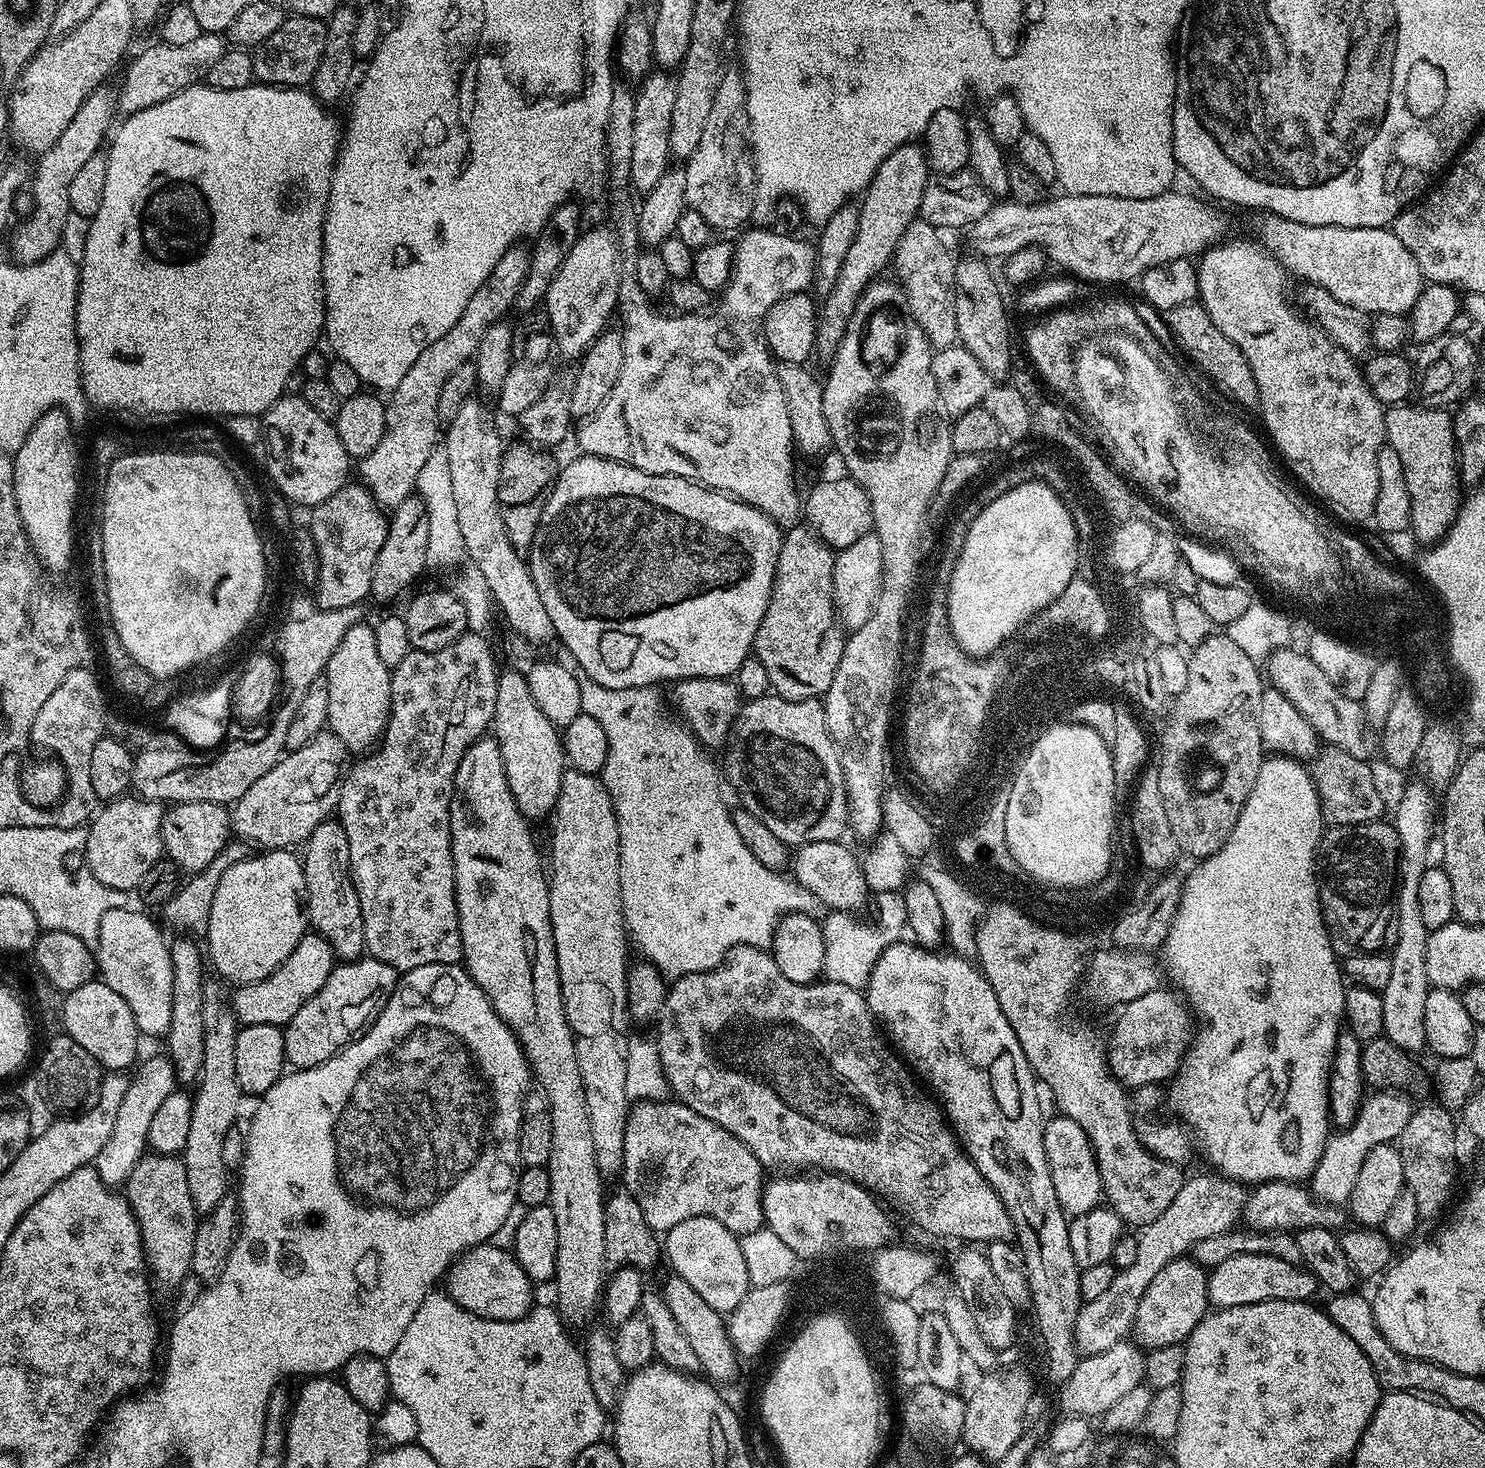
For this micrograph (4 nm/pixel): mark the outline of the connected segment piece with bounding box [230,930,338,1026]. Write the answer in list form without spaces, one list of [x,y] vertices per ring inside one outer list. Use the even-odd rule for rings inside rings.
[[[305,931],[298,946],[294,946],[290,958],[286,958],[286,962],[282,962],[274,974],[253,984],[241,984],[235,989],[236,993],[231,993],[232,1013],[241,1025],[288,1024],[290,1018],[294,1018],[294,1014],[298,1014],[298,1010],[302,1010],[302,1006],[306,1006],[306,1002],[310,1002],[310,998],[314,998],[322,986],[326,986],[326,978],[330,978],[337,963],[330,942],[326,942],[326,938],[317,932]]]

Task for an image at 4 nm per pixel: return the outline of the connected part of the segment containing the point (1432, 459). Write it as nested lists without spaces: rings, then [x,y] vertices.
[[[1408,402],[1393,404],[1385,411],[1384,435],[1387,447],[1398,450],[1398,458],[1402,458],[1402,474],[1406,474],[1406,490],[1410,490],[1411,535],[1416,535],[1421,540],[1421,545],[1431,546],[1449,532],[1462,507],[1462,495],[1459,492],[1461,489],[1458,487],[1460,470],[1456,454],[1456,435],[1452,429],[1452,416],[1444,408],[1411,408],[1410,405]]]

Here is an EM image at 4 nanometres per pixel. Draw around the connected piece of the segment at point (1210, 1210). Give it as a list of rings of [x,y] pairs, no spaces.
[[[1205,1173],[1187,1177],[1182,1189],[1178,1190],[1177,1197],[1170,1202],[1169,1209],[1139,1231],[1138,1251],[1131,1268],[1138,1270],[1136,1274],[1140,1278],[1152,1282],[1163,1266],[1189,1253],[1193,1245],[1202,1238],[1231,1231],[1243,1217],[1244,1204],[1248,1197],[1245,1187],[1239,1181],[1217,1173]]]

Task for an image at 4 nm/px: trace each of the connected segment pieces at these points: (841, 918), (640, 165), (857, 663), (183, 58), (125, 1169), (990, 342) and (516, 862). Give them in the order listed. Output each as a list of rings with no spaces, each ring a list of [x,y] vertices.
[[[899,891],[894,892],[877,892],[874,896],[874,904],[876,900],[876,917],[873,918],[872,924],[867,924],[864,920],[859,920],[861,917],[859,915],[850,912],[837,912],[835,910],[829,911],[828,917],[823,917],[822,927],[824,929],[824,971],[823,975],[829,980],[838,982],[842,986],[850,986],[851,988],[858,988],[861,990],[867,989],[868,983],[870,982],[870,974],[874,970],[874,966],[878,962],[878,958],[882,958],[882,954],[886,951],[891,944],[897,943],[901,939],[900,935],[905,935],[906,932],[906,902],[904,901],[903,895]]]
[[[656,70],[639,85],[634,106],[634,150],[630,154],[630,184],[640,194],[658,186],[662,174],[670,167],[670,120],[674,118],[677,81],[667,71]]]
[[[889,278],[877,279],[875,282],[868,285],[864,289],[864,293],[858,298],[858,306],[854,306],[854,314],[850,314],[848,325],[846,326],[846,334],[842,338],[842,342],[836,345],[836,354],[831,357],[830,364],[832,369],[828,372],[828,380],[823,381],[822,394],[822,410],[825,411],[826,422],[829,426],[829,432],[832,435],[832,443],[835,451],[840,451],[840,456],[844,459],[844,464],[848,467],[847,475],[853,480],[857,480],[862,486],[862,490],[866,490],[866,494],[870,498],[870,510],[872,511],[872,527],[875,531],[878,542],[882,542],[882,566],[884,573],[880,579],[880,592],[876,595],[876,605],[870,614],[870,618],[866,618],[866,626],[858,626],[858,630],[851,633],[845,639],[844,649],[842,650],[842,662],[838,662],[838,671],[840,676],[882,676],[882,668],[892,668],[890,674],[898,674],[901,671],[901,666],[895,663],[896,659],[896,643],[899,639],[900,625],[900,610],[904,604],[904,596],[908,593],[908,584],[911,584],[913,568],[916,568],[916,561],[920,550],[921,531],[926,526],[924,520],[928,516],[928,507],[932,504],[932,499],[937,499],[940,491],[940,483],[948,469],[948,463],[952,461],[954,455],[952,451],[952,426],[946,419],[940,417],[942,413],[942,405],[940,402],[940,391],[936,385],[934,378],[934,370],[932,369],[932,353],[934,351],[931,344],[928,343],[928,336],[922,330],[922,326],[918,326],[918,322],[907,311],[906,297],[903,288],[895,279]]]
[[[201,32],[200,36],[194,38],[194,42],[188,43],[187,46],[155,43],[136,57],[133,55],[127,61],[128,69],[127,64],[123,69],[124,93],[121,91],[118,96],[118,108],[121,113],[141,112],[178,94],[183,88],[199,85],[207,77],[210,66],[214,66],[214,62],[218,62],[218,58],[222,58],[226,50],[225,37],[219,32]]]
[[[167,1055],[154,1056],[144,1063],[141,1061],[137,1070],[135,1076],[133,1073],[126,1095],[118,1108],[110,1139],[102,1146],[94,1161],[97,1174],[111,1188],[118,1188],[127,1183],[134,1166],[147,1151],[150,1123],[155,1111],[162,1106],[163,1099],[176,1090],[178,1084],[176,1070]]]
[[[976,254],[956,260],[955,266],[955,317],[958,323],[957,339],[970,350],[974,358],[983,366],[985,371],[994,378],[1007,375],[1011,369],[1010,332],[1008,316],[1002,294],[992,274],[989,264],[983,257]]]
[[[485,734],[479,737],[468,749],[462,758],[462,762],[456,771],[454,787],[452,787],[452,805],[450,806],[450,830],[452,831],[452,857],[454,858],[454,878],[456,879],[456,909],[458,910],[458,922],[462,934],[462,950],[464,951],[463,967],[468,969],[468,976],[486,994],[488,1001],[494,1006],[494,1010],[500,1015],[500,1020],[506,1022],[506,1026],[520,1042],[524,1055],[534,1073],[535,1083],[541,1084],[543,1095],[550,1105],[550,1119],[552,1121],[552,1149],[546,1165],[550,1174],[550,1198],[547,1205],[554,1210],[554,1226],[558,1226],[558,1254],[556,1255],[556,1284],[555,1307],[561,1317],[569,1325],[584,1324],[595,1312],[602,1300],[602,1293],[606,1283],[606,1265],[604,1255],[606,1254],[606,1226],[604,1225],[604,1201],[606,1199],[605,1181],[602,1173],[598,1170],[594,1158],[594,1137],[590,1130],[590,1110],[586,1106],[586,1090],[582,1086],[582,1074],[578,1070],[578,1058],[576,1057],[576,1038],[572,1034],[572,1027],[568,1025],[566,1010],[562,1002],[562,990],[558,978],[558,962],[556,961],[556,943],[552,937],[552,919],[550,918],[550,898],[548,897],[548,881],[546,868],[540,865],[540,852],[536,849],[536,840],[532,837],[529,821],[525,820],[518,806],[514,802],[514,794],[510,794],[510,786],[506,782],[506,766],[502,764],[500,743],[496,741],[495,735]]]

